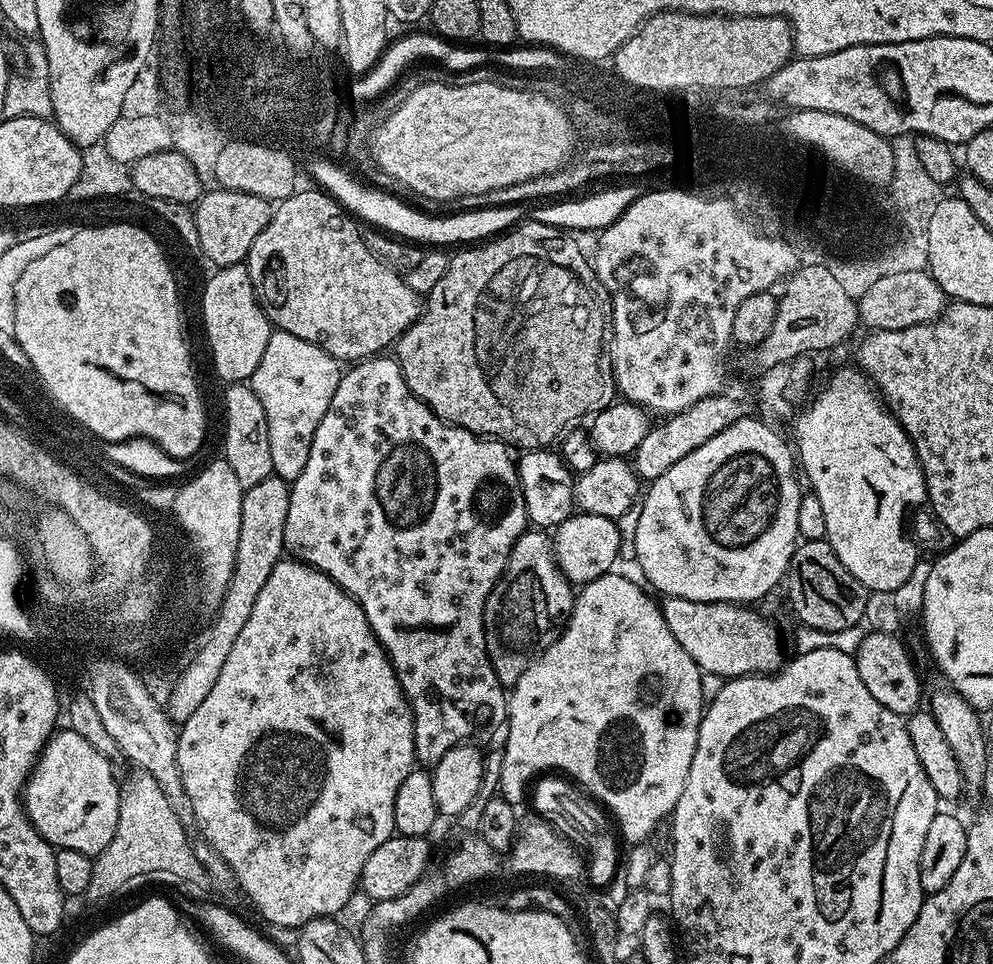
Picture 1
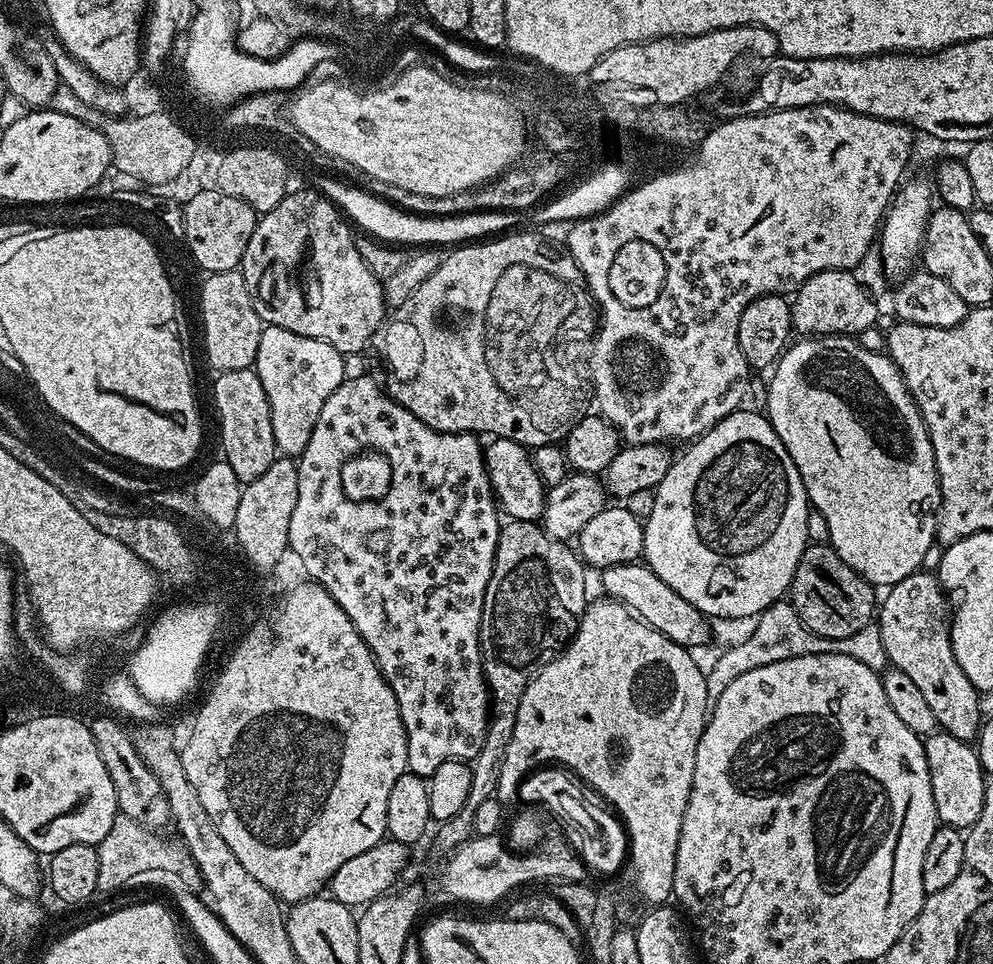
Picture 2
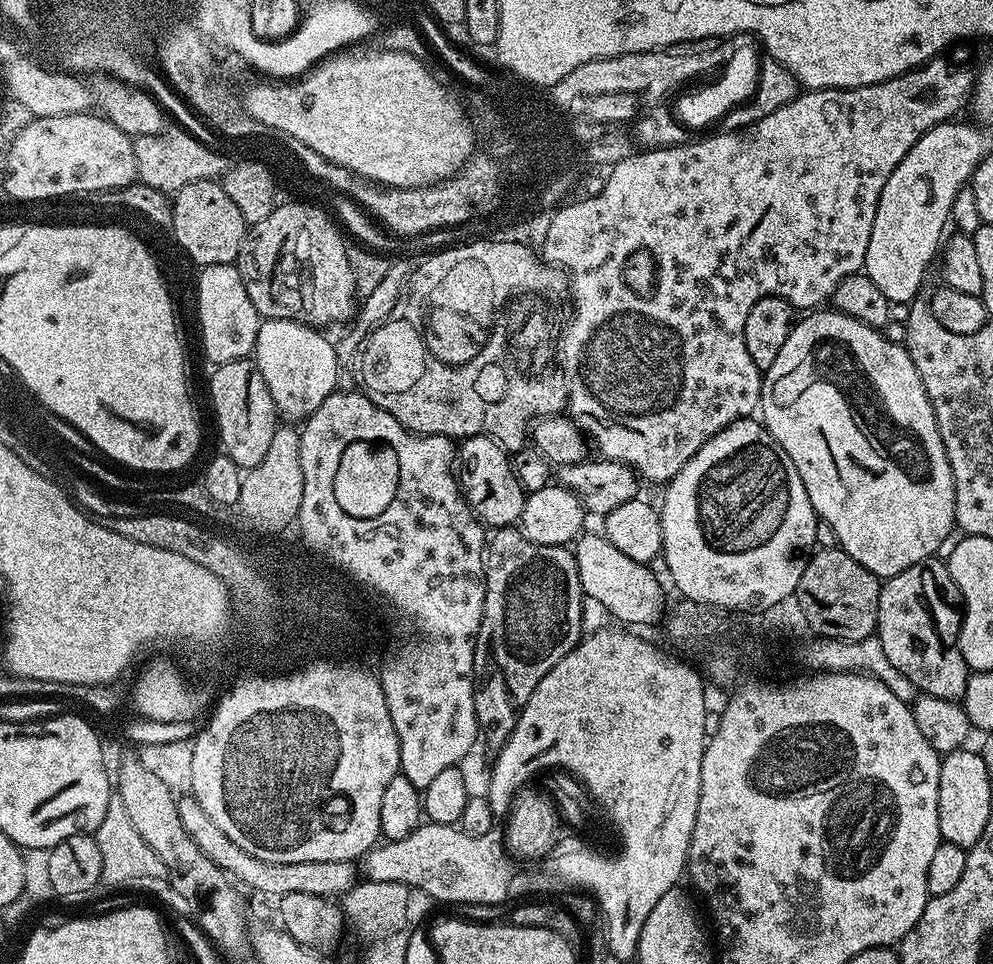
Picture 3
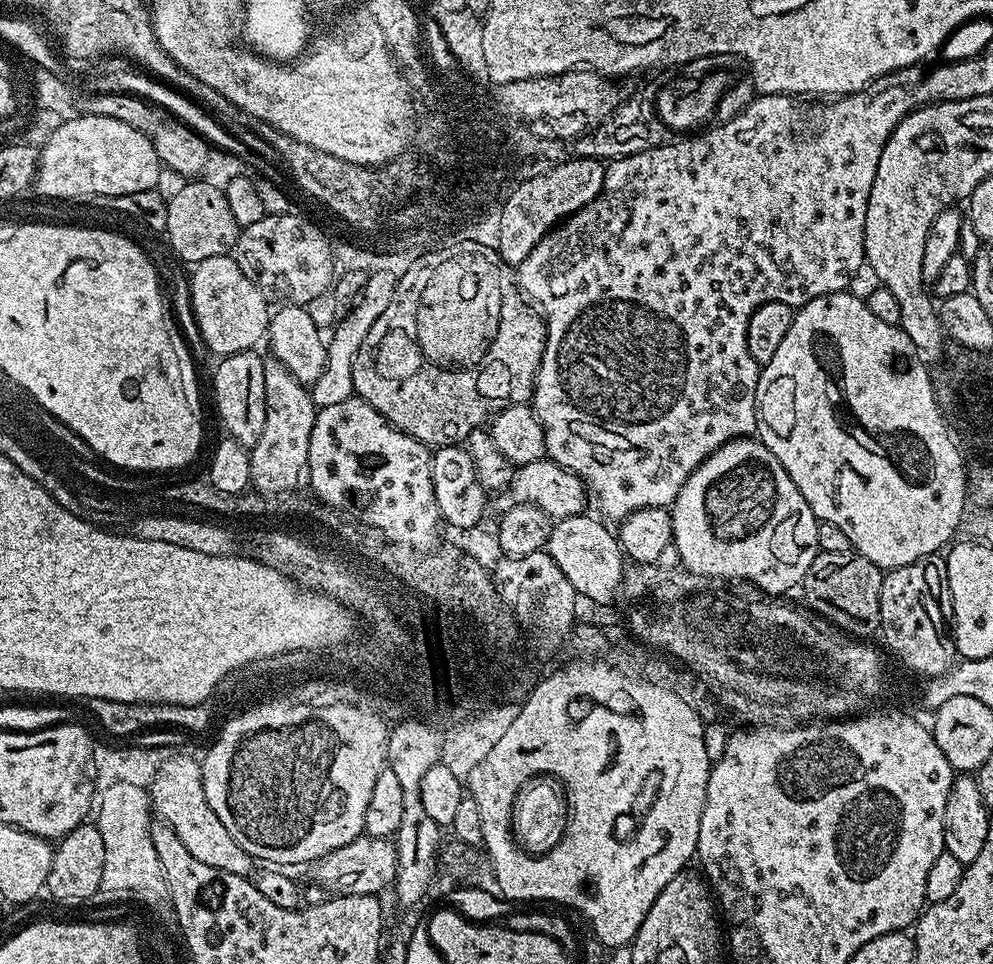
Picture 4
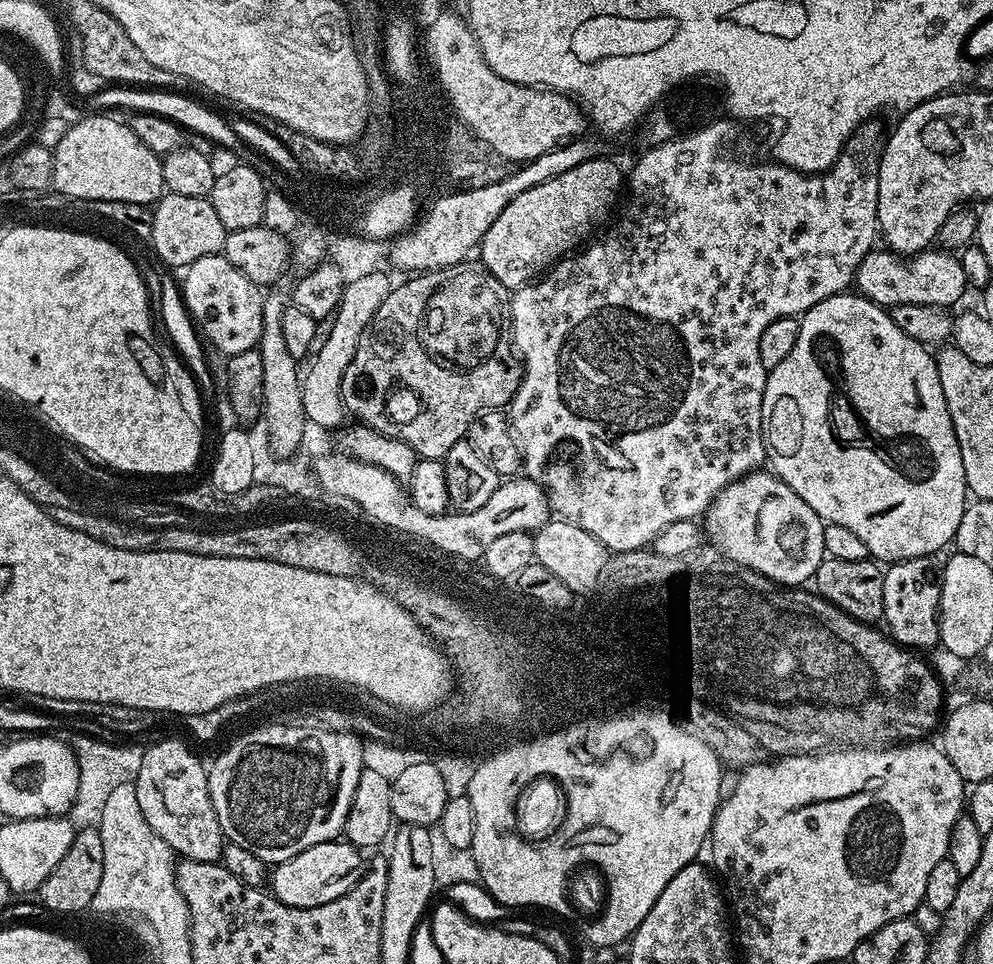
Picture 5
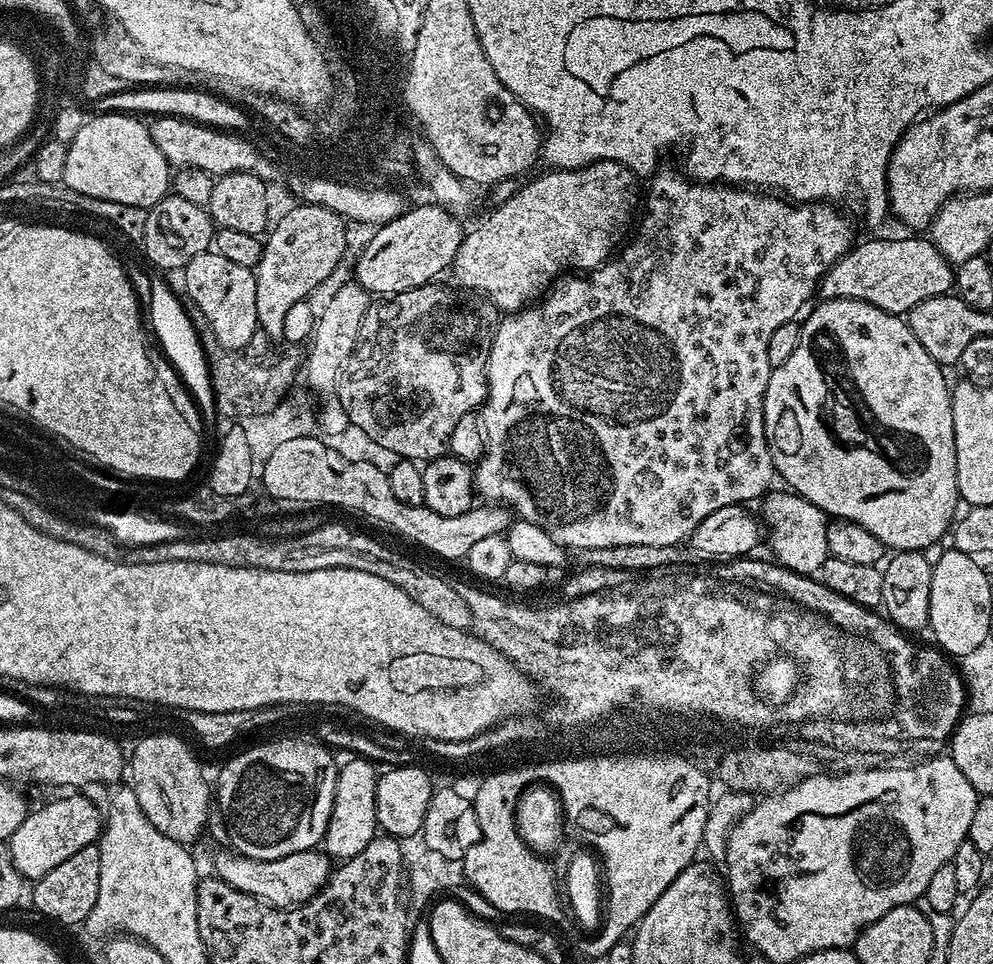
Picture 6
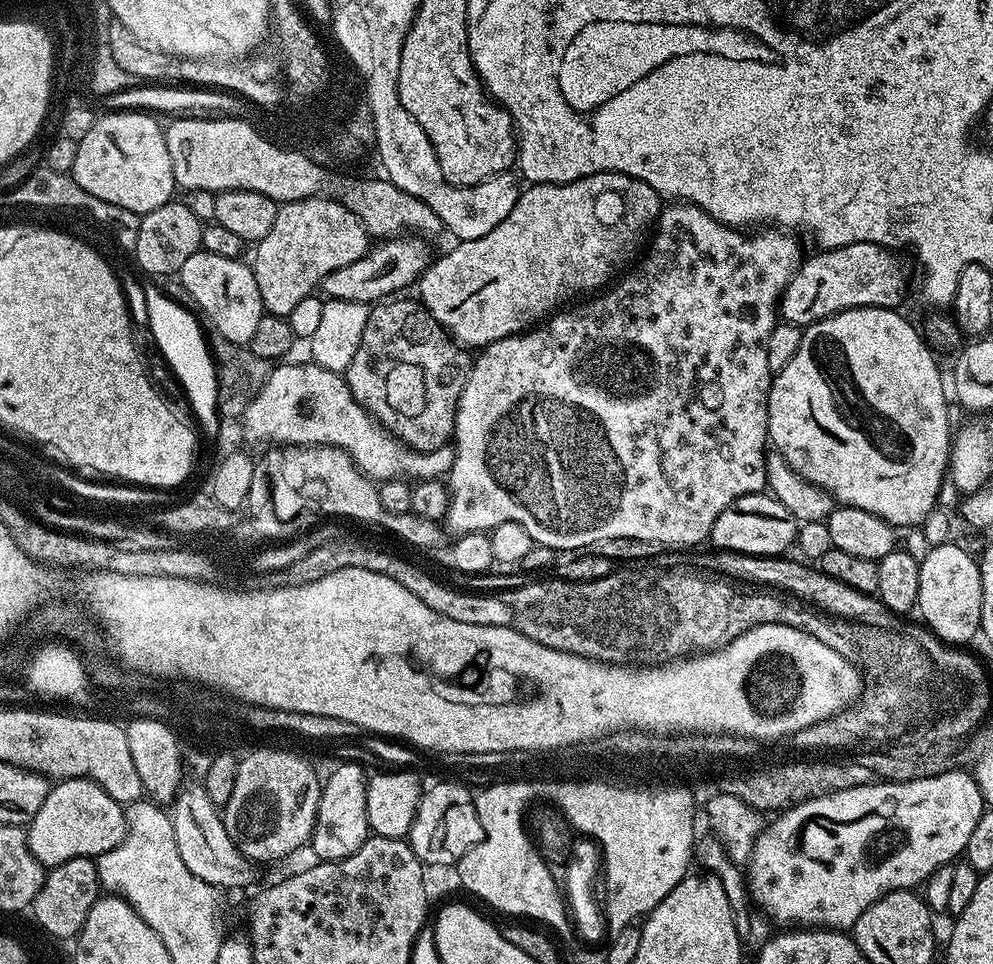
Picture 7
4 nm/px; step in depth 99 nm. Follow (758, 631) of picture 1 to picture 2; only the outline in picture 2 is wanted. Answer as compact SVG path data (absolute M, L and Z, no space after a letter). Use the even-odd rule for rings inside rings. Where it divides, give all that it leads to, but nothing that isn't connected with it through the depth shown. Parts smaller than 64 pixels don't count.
M643 562L634 564L616 564L612 568L603 569L604 588L609 597L617 600L620 604L635 612L641 620L650 625L654 630L666 634L675 644L681 644L683 648L696 650L699 644L709 643L710 640L710 620L703 612L699 612L682 594L670 590L658 574L654 574L652 569Z

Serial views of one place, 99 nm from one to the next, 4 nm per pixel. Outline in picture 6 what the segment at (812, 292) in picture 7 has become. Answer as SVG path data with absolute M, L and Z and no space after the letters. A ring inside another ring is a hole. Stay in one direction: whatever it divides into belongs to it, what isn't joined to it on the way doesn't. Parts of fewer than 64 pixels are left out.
M904 234L901 240L868 240L865 244L857 243L853 248L850 249L846 255L843 256L838 262L834 262L834 266L830 266L830 270L826 270L826 274L820 279L820 286L818 289L819 295L824 300L861 300L866 302L870 306L874 306L878 310L883 312L891 312L893 314L907 314L914 305L918 302L922 302L926 298L934 298L935 296L947 296L953 291L954 288L954 268L953 265L948 263L948 260L938 249L935 244L932 243L931 239L924 238L919 240L919 235L916 234Z

